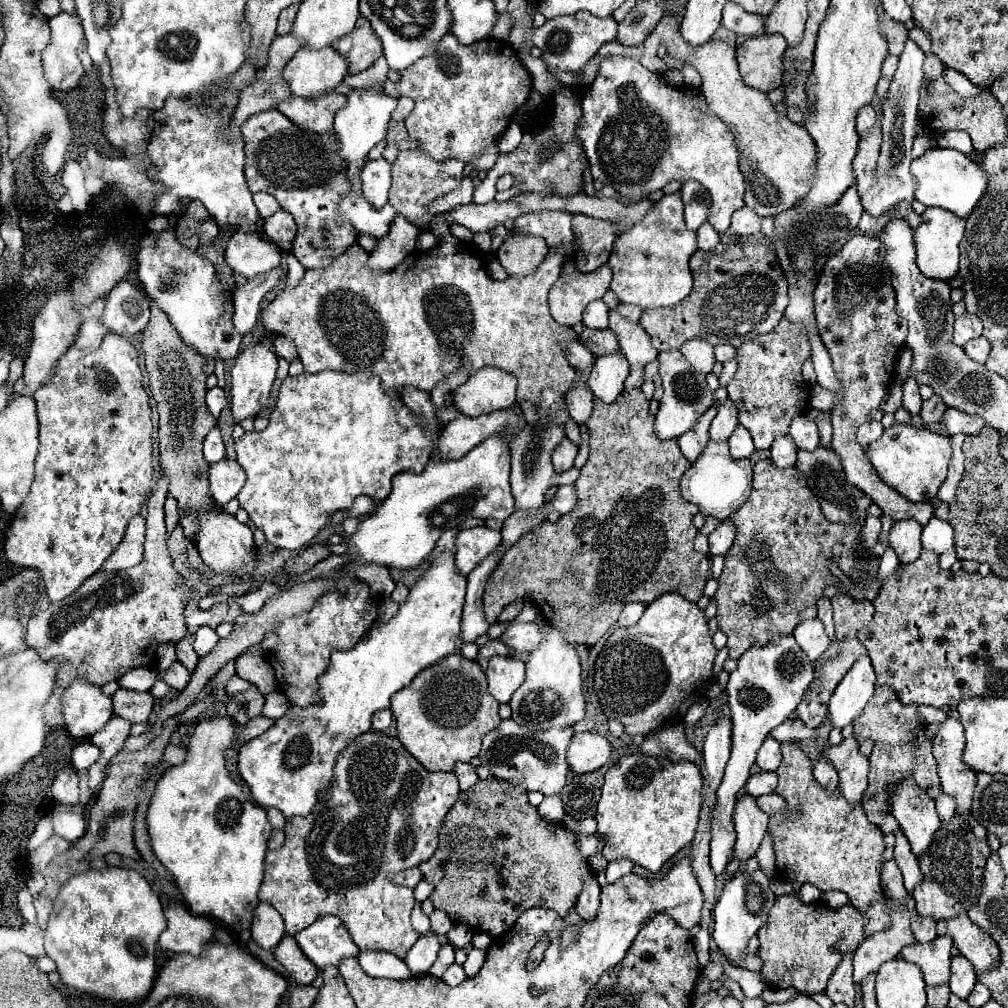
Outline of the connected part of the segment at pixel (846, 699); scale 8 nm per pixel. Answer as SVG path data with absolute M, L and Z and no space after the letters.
M861 656L843 676L829 700L829 720L835 728L851 724L865 708L875 688L875 672L869 656Z

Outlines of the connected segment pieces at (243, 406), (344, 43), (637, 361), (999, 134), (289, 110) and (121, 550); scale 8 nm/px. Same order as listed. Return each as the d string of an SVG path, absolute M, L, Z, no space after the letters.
M253 344L235 358L235 364L231 368L231 414L235 422L255 418L261 412L261 408L269 400L271 386L275 382L275 372L277 372L277 354L265 344Z
M361 16L353 32L339 42L339 52L347 60L349 72L359 74L367 70L383 54L383 48L381 48L381 40L375 36L375 32L371 32L367 18Z
M615 310L609 312L609 328L617 334L619 352L629 360L631 368L643 368L647 362L657 358L657 350L651 344L651 338L639 324L631 324L621 318Z
M937 78L933 82L931 80L923 82L921 100L919 100L919 120L923 128L927 128L929 132L943 132L943 130L971 132L973 148L977 152L983 152L995 144L1003 144L1007 138L1007 126L1001 104L995 100L995 96L989 90L981 90L973 98L963 98L943 78Z
M327 92L319 98L289 96L281 104L277 104L277 110L303 130L325 134L333 130L333 116L339 108L343 108L345 102L347 98L337 92Z
M135 516L129 520L119 548L115 548L115 552L103 562L101 570L117 572L139 564L143 560L143 542L145 542L145 518Z

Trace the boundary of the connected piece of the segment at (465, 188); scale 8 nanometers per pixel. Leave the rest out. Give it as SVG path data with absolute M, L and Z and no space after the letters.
M469 176L463 178L461 186L455 192L443 196L443 204L433 204L433 214L451 210L453 208L453 202L473 202L473 182L471 182Z

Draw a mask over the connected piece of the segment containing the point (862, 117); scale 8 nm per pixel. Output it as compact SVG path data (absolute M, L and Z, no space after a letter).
M871 104L865 106L865 108L859 110L859 114L857 114L857 132L859 132L859 134L865 134L869 128L873 128L875 120L877 120L875 108L873 108Z

